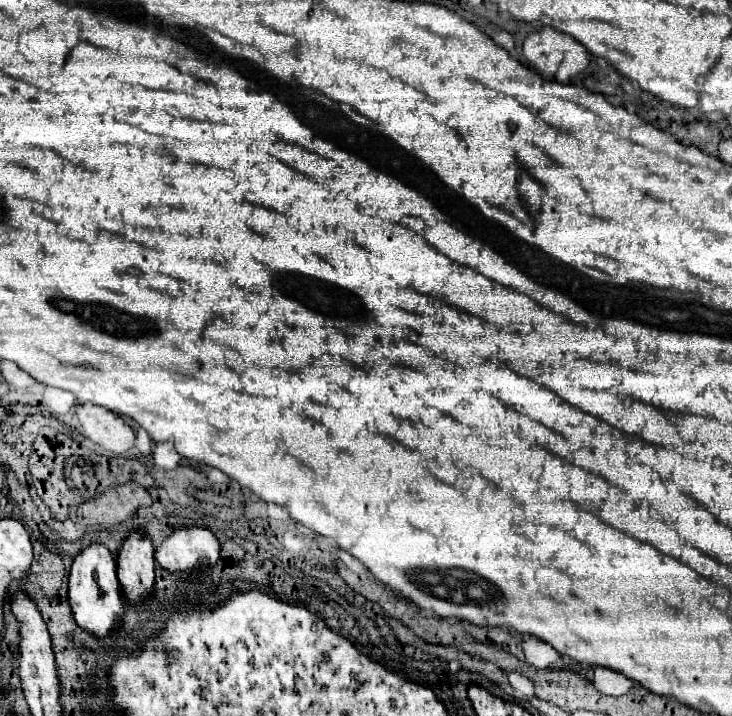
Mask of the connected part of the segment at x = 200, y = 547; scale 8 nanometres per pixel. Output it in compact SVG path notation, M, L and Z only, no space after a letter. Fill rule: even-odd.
M177 528L155 548L155 560L171 572L189 572L191 568L211 566L219 560L219 542L207 528Z

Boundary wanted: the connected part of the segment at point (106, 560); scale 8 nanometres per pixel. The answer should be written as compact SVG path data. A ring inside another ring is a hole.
M93 542L73 558L73 566L69 574L69 604L77 624L97 636L105 636L115 626L115 622L123 618L125 608L119 592L115 558L105 548L105 544Z

